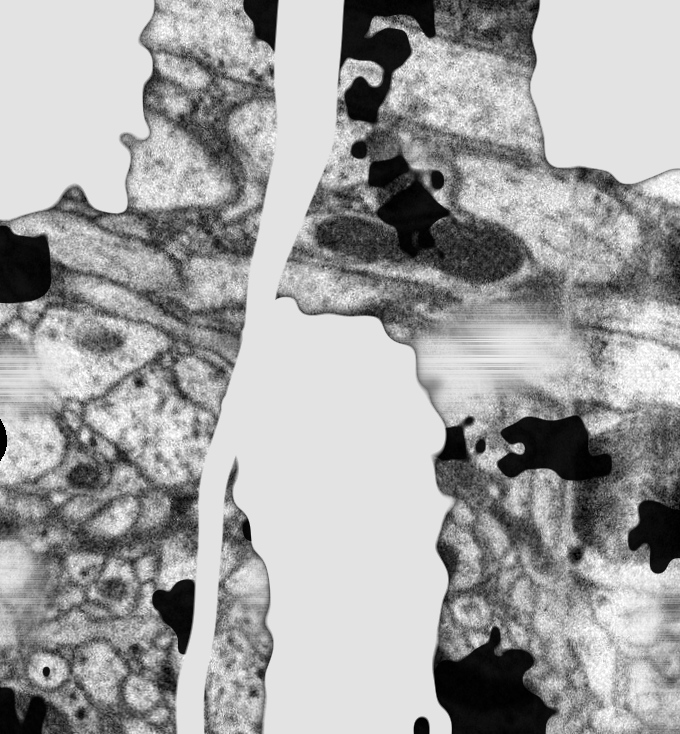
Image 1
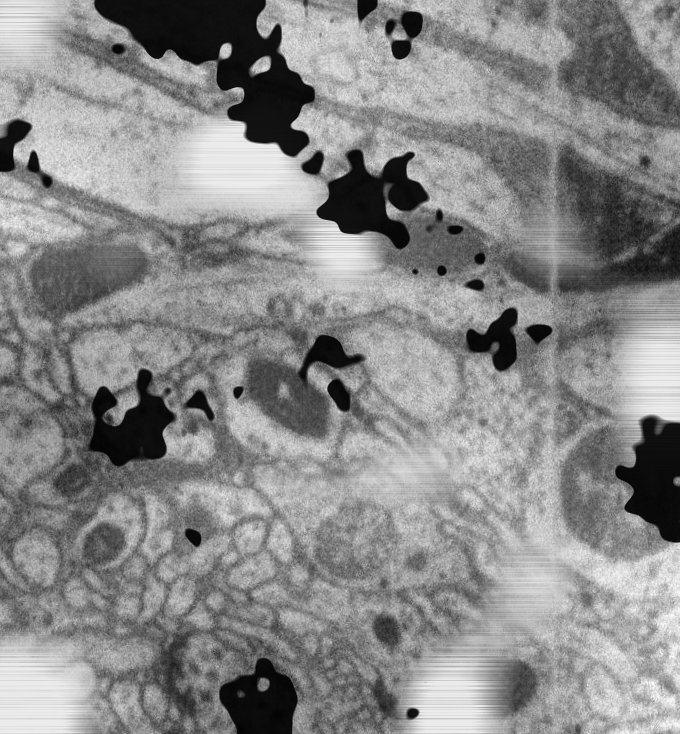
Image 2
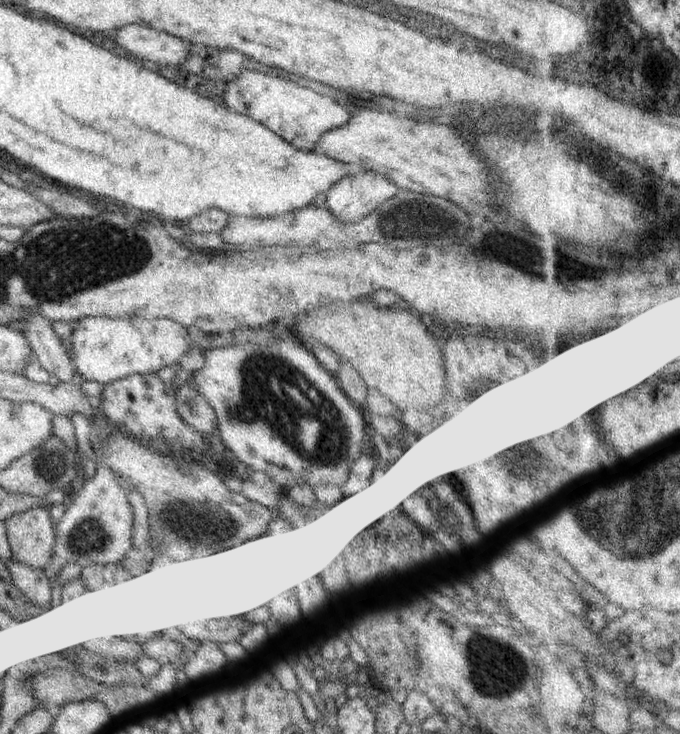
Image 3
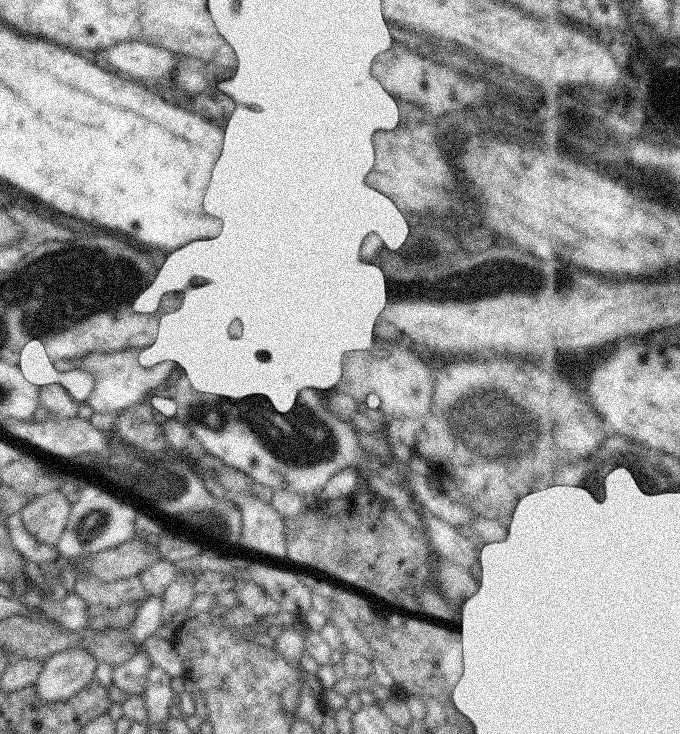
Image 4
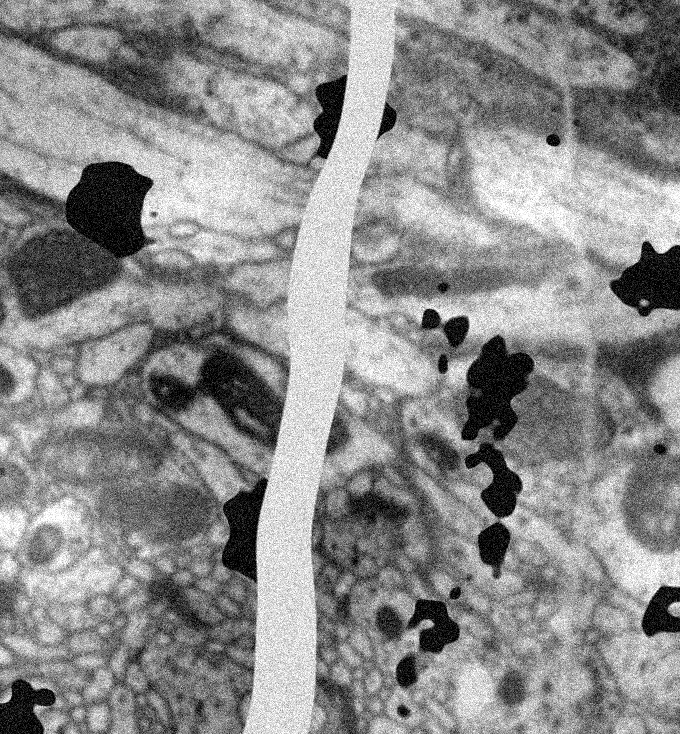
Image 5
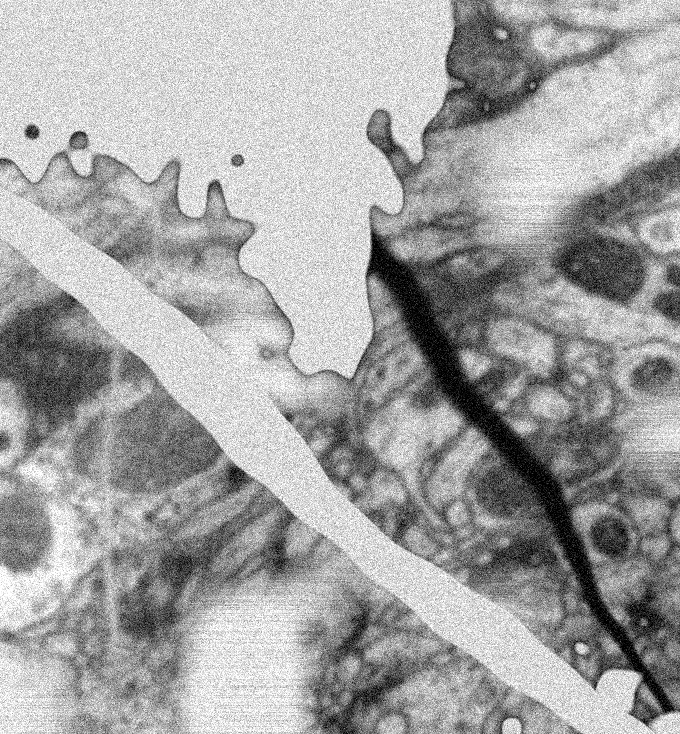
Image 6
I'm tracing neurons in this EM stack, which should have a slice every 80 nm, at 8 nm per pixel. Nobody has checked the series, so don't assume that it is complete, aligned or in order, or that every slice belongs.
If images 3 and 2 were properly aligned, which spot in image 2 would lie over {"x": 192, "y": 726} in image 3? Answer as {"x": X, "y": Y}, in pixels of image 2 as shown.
{"x": 194, "y": 728}

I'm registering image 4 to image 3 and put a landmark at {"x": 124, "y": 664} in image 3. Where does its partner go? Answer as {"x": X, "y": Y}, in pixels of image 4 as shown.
{"x": 114, "y": 600}

